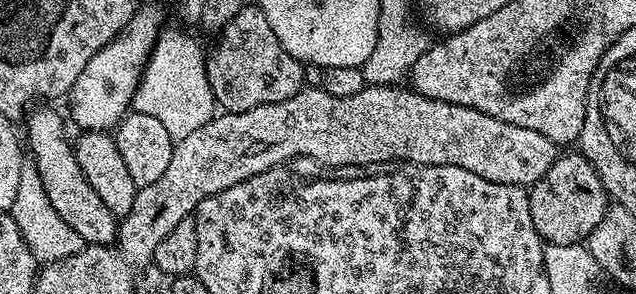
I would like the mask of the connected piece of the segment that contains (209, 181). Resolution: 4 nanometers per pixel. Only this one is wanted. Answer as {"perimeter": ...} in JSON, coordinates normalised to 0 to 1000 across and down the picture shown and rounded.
{"perimeter":[[[574,289],[569,316],[557,316],[557,330],[525,330],[505,299],[480,296],[462,330],[450,330],[450,344],[406,357],[381,384],[341,384],[307,452],[275,476],[261,588],[255,588],[248,616],[223,639],[223,656],[214,667],[214,799],[228,847],[245,840],[248,820],[255,820],[280,752],[297,741],[324,670],[336,670],[336,656],[349,656],[349,643],[362,643],[362,629],[374,629],[406,588],[451,558],[451,541],[498,541],[516,568],[560,568],[553,575],[585,575],[624,548],[657,561],[720,561],[720,575],[739,575],[752,588],[752,602],[764,602],[764,616],[830,643],[847,616],[865,561],[871,561],[876,534],[877,490],[865,480],[865,466],[852,466],[852,452],[840,452],[840,439],[821,439],[821,425],[783,412],[783,398],[752,384],[752,371],[733,357],[659,323],[635,289]]]}

